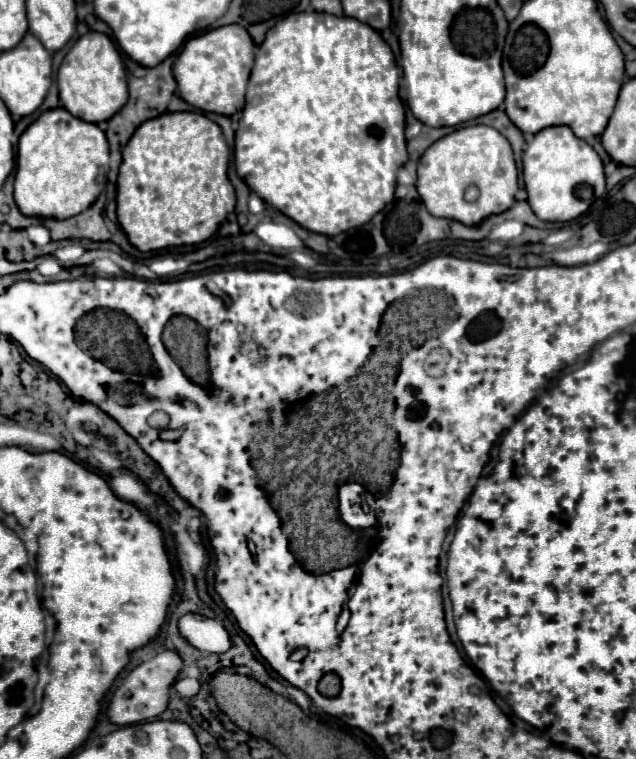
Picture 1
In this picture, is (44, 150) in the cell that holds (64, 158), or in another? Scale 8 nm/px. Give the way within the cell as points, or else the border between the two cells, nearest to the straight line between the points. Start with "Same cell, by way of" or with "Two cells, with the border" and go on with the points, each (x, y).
Same cell, by way of (62, 159)

